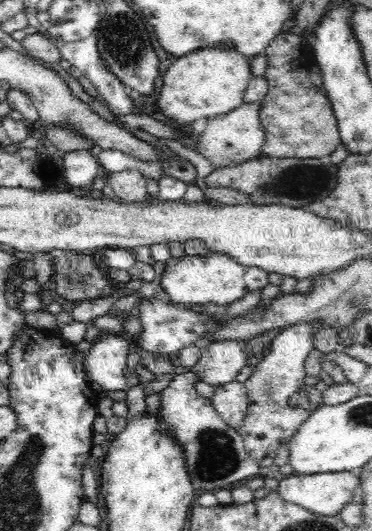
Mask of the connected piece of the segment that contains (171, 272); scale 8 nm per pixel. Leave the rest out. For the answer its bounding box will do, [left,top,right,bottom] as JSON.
[160,251,270,306]

